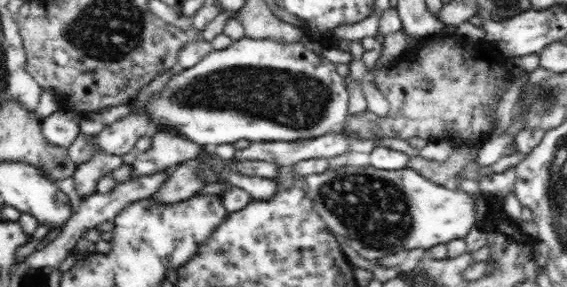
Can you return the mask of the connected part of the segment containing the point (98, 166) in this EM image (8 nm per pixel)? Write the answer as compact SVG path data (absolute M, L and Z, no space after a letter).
M96 152L92 159L77 166L74 183L81 199L96 194L96 184L104 174L123 165L123 157Z

